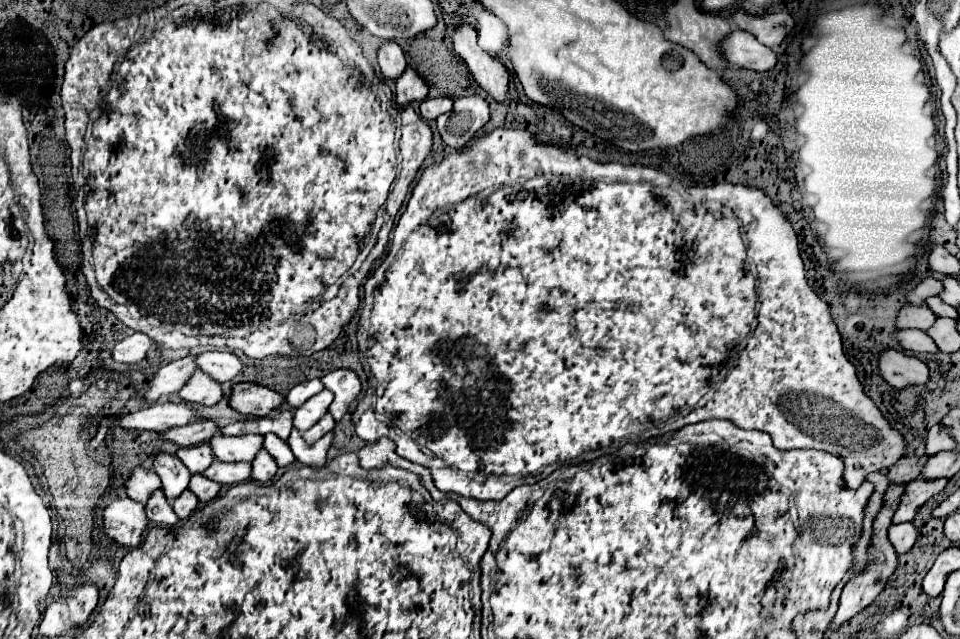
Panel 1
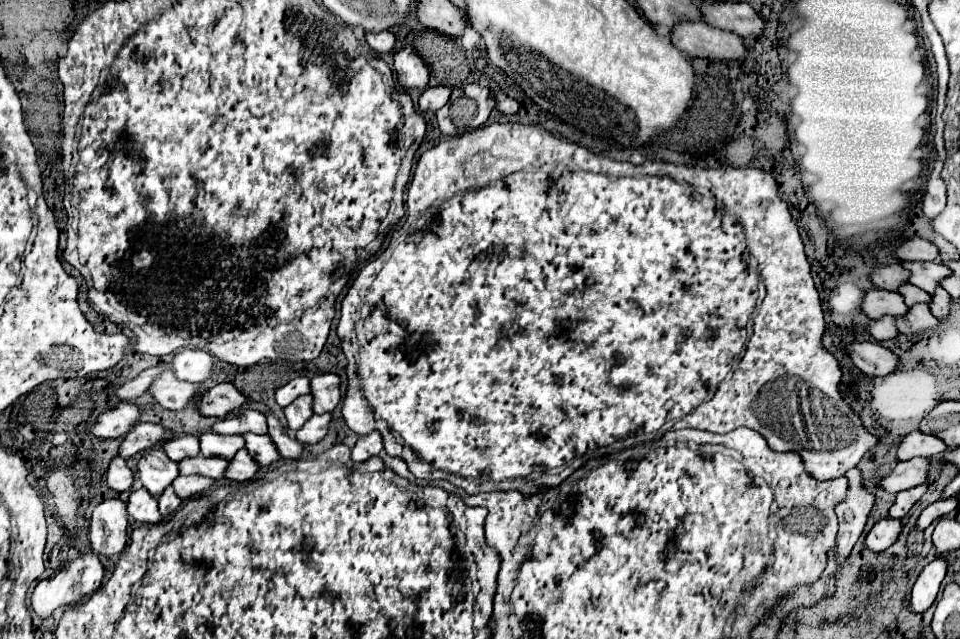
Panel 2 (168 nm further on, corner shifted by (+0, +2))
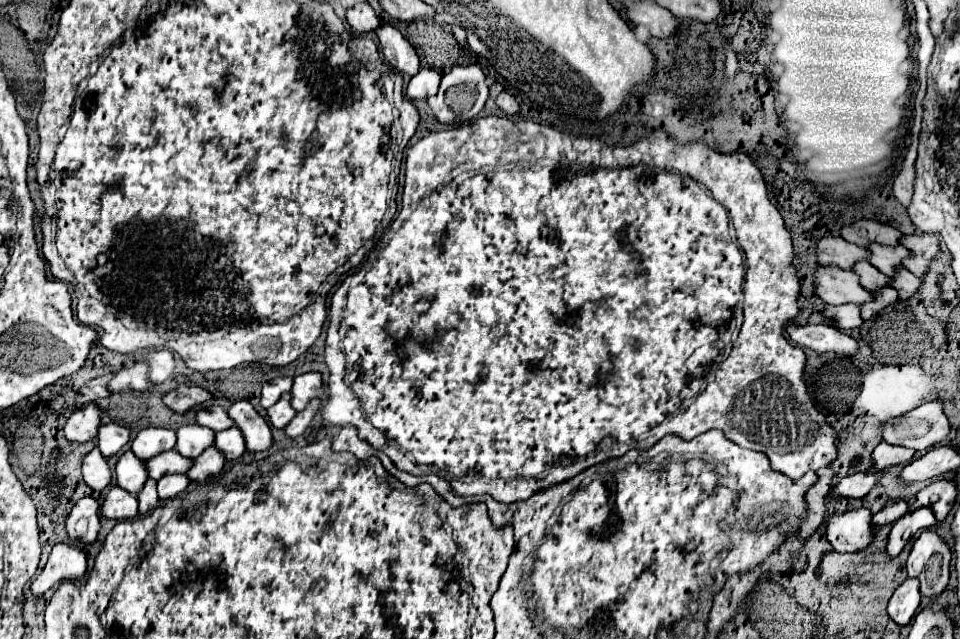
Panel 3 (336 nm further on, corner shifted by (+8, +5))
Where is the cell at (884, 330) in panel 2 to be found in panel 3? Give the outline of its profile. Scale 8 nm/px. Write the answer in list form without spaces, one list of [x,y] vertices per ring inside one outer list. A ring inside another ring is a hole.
[[[843,304],[843,306],[825,306],[825,316],[835,322],[837,328],[853,330],[863,324],[861,308],[855,304]]]

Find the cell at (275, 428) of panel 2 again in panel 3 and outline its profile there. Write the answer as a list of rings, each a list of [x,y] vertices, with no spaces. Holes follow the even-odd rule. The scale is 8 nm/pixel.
[[[237,400],[227,412],[235,420],[235,424],[239,426],[239,430],[243,432],[249,452],[263,452],[263,450],[271,448],[271,444],[273,444],[271,426],[255,410],[255,406],[251,402]]]

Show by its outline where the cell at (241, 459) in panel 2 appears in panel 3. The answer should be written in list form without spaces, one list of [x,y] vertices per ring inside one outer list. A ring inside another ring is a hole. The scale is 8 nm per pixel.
[[[207,448],[201,456],[195,458],[195,464],[187,472],[187,476],[191,478],[191,482],[207,482],[223,472],[225,462],[227,462],[227,458],[223,456],[223,452],[219,452],[215,448]]]

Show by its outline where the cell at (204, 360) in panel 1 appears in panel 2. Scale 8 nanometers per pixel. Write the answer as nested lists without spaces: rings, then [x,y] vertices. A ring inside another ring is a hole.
[[[185,349],[175,353],[171,365],[173,365],[173,373],[179,381],[189,381],[189,383],[199,383],[211,377],[213,373],[213,363],[215,359],[199,349]]]

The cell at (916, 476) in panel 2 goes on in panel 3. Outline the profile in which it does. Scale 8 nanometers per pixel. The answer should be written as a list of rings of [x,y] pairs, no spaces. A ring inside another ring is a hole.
[[[857,472],[851,476],[845,476],[833,490],[831,496],[845,496],[845,498],[863,498],[869,494],[869,490],[881,482],[885,472]]]

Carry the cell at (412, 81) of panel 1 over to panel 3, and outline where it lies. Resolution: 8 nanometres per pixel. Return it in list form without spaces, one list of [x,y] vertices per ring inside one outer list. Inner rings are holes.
[[[383,24],[375,32],[379,36],[385,60],[397,72],[407,74],[407,76],[415,76],[415,72],[419,72],[419,56],[415,52],[415,48],[403,38],[403,34],[391,24]]]

